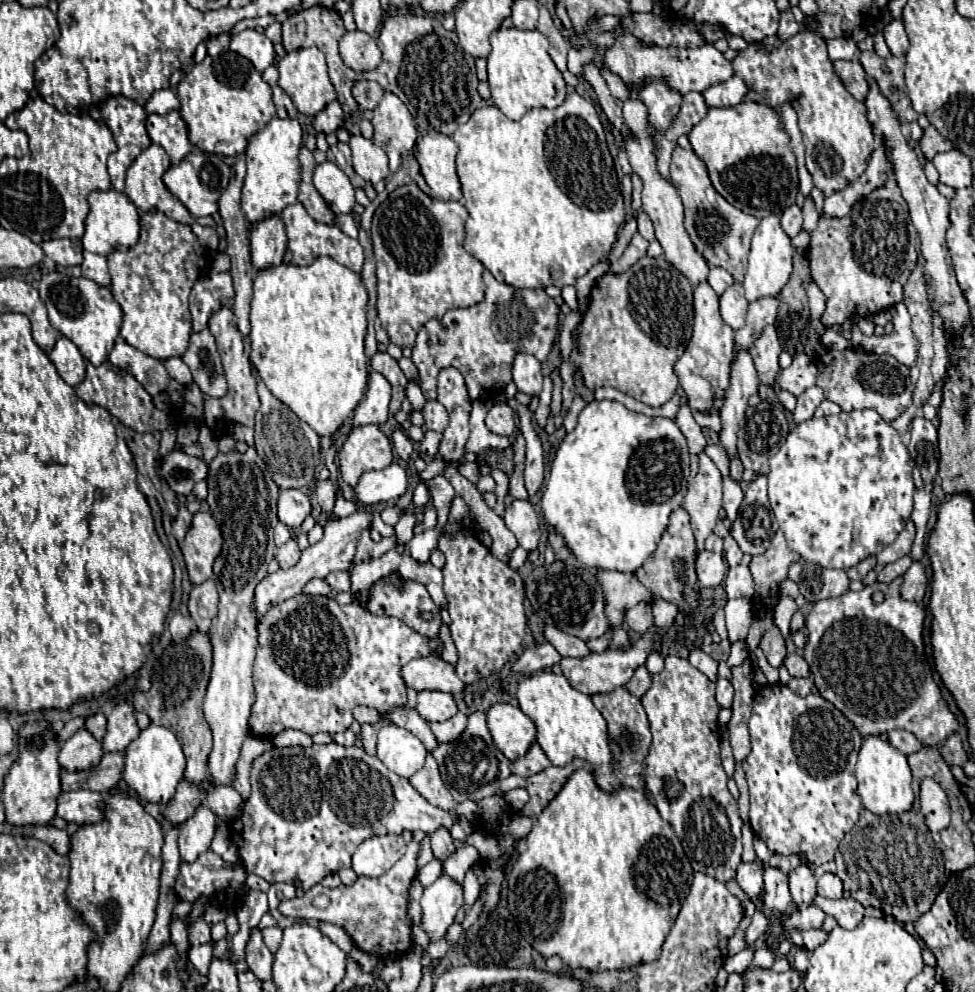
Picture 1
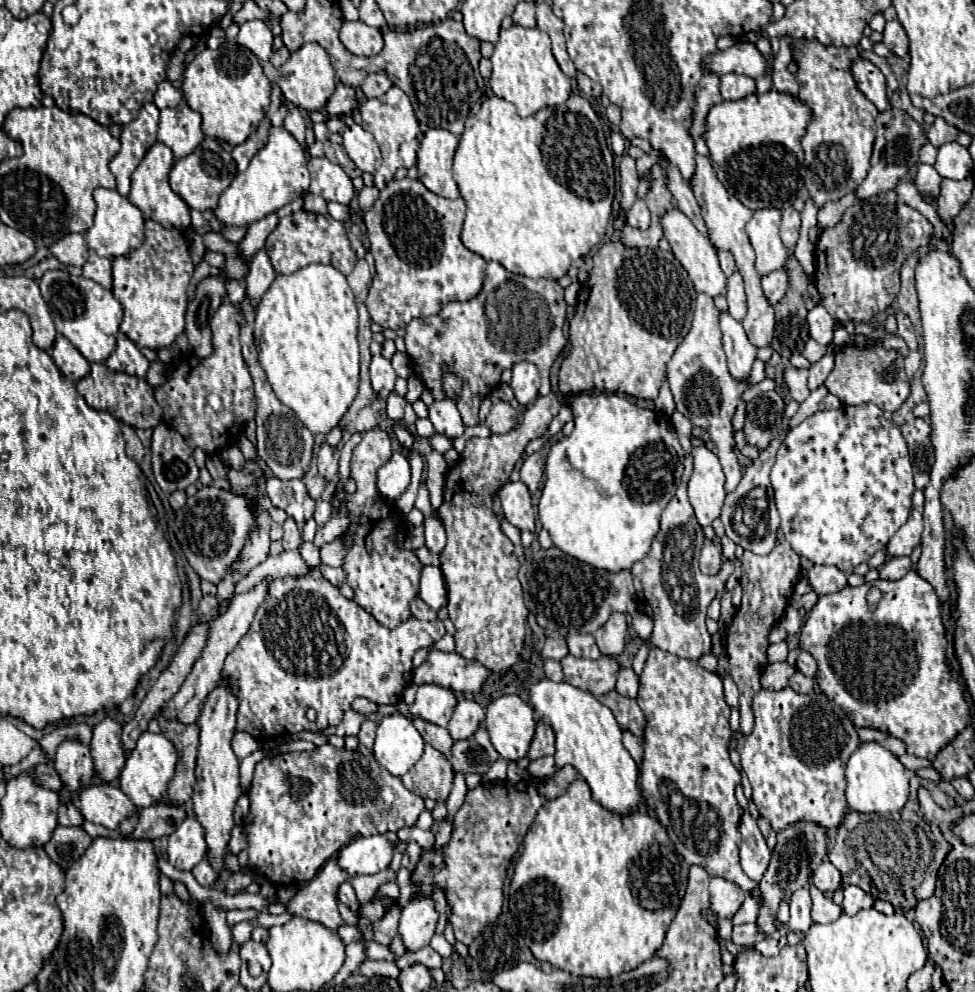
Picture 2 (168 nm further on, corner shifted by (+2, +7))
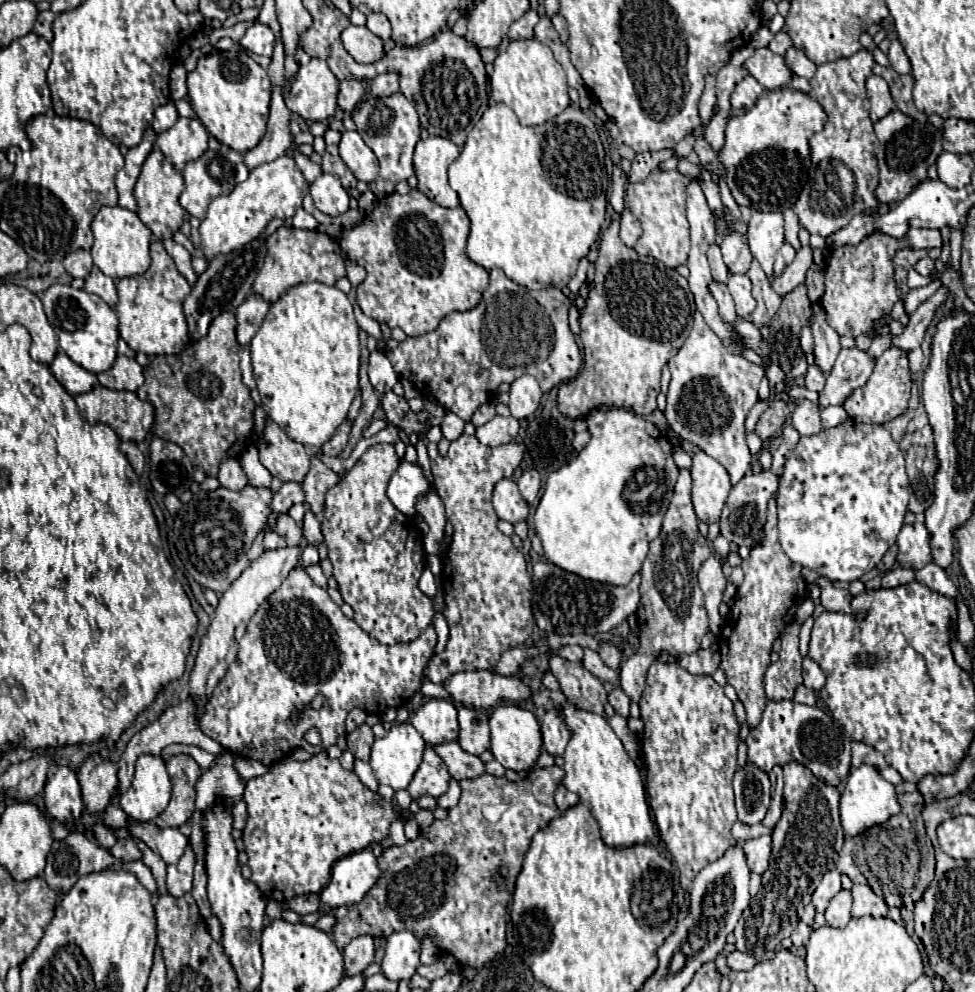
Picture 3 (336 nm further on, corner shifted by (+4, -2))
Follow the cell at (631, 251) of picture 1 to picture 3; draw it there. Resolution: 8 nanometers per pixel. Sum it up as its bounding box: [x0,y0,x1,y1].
[626,170,690,268]

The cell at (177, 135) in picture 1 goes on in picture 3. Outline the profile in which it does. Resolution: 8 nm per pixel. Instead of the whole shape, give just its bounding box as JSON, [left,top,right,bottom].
[156,118,208,172]

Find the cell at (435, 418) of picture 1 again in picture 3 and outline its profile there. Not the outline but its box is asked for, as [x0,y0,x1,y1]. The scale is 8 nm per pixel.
[440,412,464,442]

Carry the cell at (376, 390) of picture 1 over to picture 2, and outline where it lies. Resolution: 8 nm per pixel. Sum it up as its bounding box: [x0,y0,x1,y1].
[370,355,396,399]

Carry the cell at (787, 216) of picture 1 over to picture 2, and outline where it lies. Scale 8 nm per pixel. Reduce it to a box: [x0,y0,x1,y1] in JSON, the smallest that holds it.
[780,207,800,251]

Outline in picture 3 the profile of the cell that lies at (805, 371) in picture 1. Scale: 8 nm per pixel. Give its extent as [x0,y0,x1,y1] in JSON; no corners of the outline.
[792,398,822,436]

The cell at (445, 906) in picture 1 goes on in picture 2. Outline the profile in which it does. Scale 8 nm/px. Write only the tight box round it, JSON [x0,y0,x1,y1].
[398,899,438,951]

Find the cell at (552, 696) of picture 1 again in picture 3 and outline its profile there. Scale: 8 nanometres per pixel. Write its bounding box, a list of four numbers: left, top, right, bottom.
[560,704,656,846]

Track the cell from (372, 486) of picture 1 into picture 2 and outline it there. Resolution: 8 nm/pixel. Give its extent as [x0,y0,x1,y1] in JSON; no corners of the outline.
[378,453,410,501]

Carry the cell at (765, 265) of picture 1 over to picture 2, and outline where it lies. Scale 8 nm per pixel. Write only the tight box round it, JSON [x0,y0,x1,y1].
[746,209,788,275]

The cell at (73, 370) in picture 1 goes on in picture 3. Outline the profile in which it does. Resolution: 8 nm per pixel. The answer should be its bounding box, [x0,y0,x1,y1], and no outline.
[50,350,98,394]

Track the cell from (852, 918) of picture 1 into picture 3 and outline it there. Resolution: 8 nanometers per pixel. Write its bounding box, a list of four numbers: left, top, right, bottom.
[852,884,888,918]

